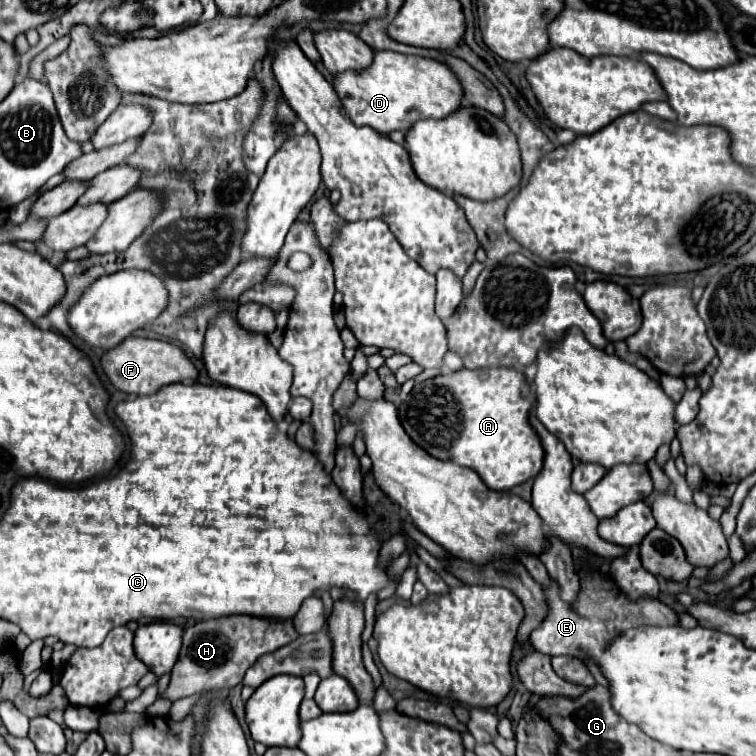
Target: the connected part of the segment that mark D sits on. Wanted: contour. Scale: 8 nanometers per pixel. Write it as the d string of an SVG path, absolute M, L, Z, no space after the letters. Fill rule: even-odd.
M375 51L373 65L365 71L335 75L335 91L355 125L369 125L377 133L409 131L421 119L443 119L463 107L463 85L447 63L427 57L401 55L395 51Z

